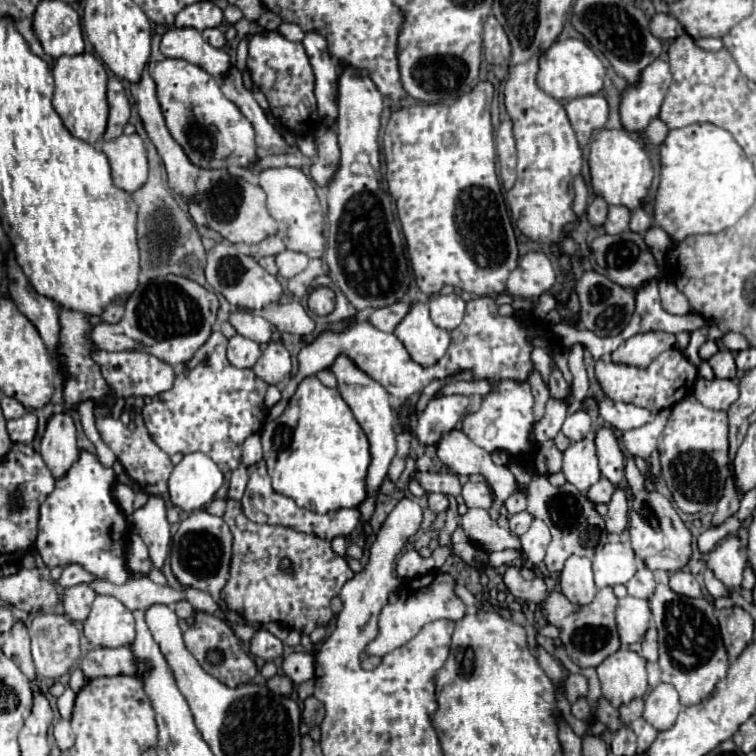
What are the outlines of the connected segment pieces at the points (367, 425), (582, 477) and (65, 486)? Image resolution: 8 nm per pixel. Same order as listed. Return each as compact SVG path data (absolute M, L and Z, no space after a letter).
M337 355L335 363L329 369L337 377L337 389L339 389L341 397L343 397L343 401L351 407L355 419L359 421L359 425L363 427L363 431L365 431L365 435L369 437L369 443L371 443L371 465L369 465L369 473L367 473L367 491L369 491L369 495L359 505L359 511L361 511L361 517L363 517L363 531L366 535L370 535L372 528L368 521L369 517L373 515L373 507L375 507L373 493L383 483L383 479L387 475L387 469L389 469L389 463L391 463L391 459L395 457L395 451L397 451L395 429L393 429L393 423L395 423L397 417L395 417L395 413L393 413L393 409L389 405L387 391L377 381L373 381L365 371L361 371L347 355Z
M581 439L569 445L569 449L563 453L563 475L583 493L587 493L587 489L599 481L601 473L597 467L595 443L591 439Z
M79 451L79 459L71 469L55 481L53 493L41 503L39 533L35 549L47 567L81 565L99 579L109 579L123 585L131 579L125 561L125 547L129 543L129 525L113 495L117 475L113 469L99 463L95 453Z

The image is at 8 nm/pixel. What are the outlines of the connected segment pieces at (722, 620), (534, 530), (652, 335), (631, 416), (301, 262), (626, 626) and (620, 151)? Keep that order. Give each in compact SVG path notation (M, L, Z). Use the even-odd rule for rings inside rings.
M727 607L719 611L719 629L723 643L727 647L729 659L737 659L741 651L751 643L753 637L753 619L741 607Z
M533 519L529 531L523 533L519 539L521 539L523 551L527 553L527 561L531 565L539 565L545 557L545 549L549 545L549 541L551 541L549 527L541 519Z
M663 331L637 333L631 339L623 341L611 353L611 361L631 367L649 367L657 355L671 349L673 345L675 345L675 335L671 333L663 333Z
M603 399L599 403L599 415L615 429L629 431L651 423L659 415L659 411L647 411L645 407L635 407L633 403L615 403L611 399Z
M283 251L275 257L275 261L279 267L279 275L285 279L295 277L297 273L305 271L309 265L309 257L303 253L297 253L297 251Z
M631 595L619 599L617 629L619 629L619 637L621 637L621 647L641 641L649 627L649 619L651 619L651 611L649 611L649 603L645 599L637 599Z
M601 129L591 137L589 147L591 187L595 195L605 199L607 205L623 205L629 211L641 207L653 183L653 165L639 139L635 139L623 129Z

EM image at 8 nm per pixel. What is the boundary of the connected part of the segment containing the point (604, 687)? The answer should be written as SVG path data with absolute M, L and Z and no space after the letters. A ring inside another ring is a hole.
M619 649L617 653L609 655L597 667L603 697L613 707L621 707L633 699L641 699L647 691L645 665L647 661L629 649Z

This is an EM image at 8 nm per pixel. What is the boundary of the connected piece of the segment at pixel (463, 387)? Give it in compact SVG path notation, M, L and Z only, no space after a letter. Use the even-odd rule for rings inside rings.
M455 381L455 383L449 383L447 387L441 387L437 391L435 397L439 395L487 395L491 389L491 383L489 381Z

